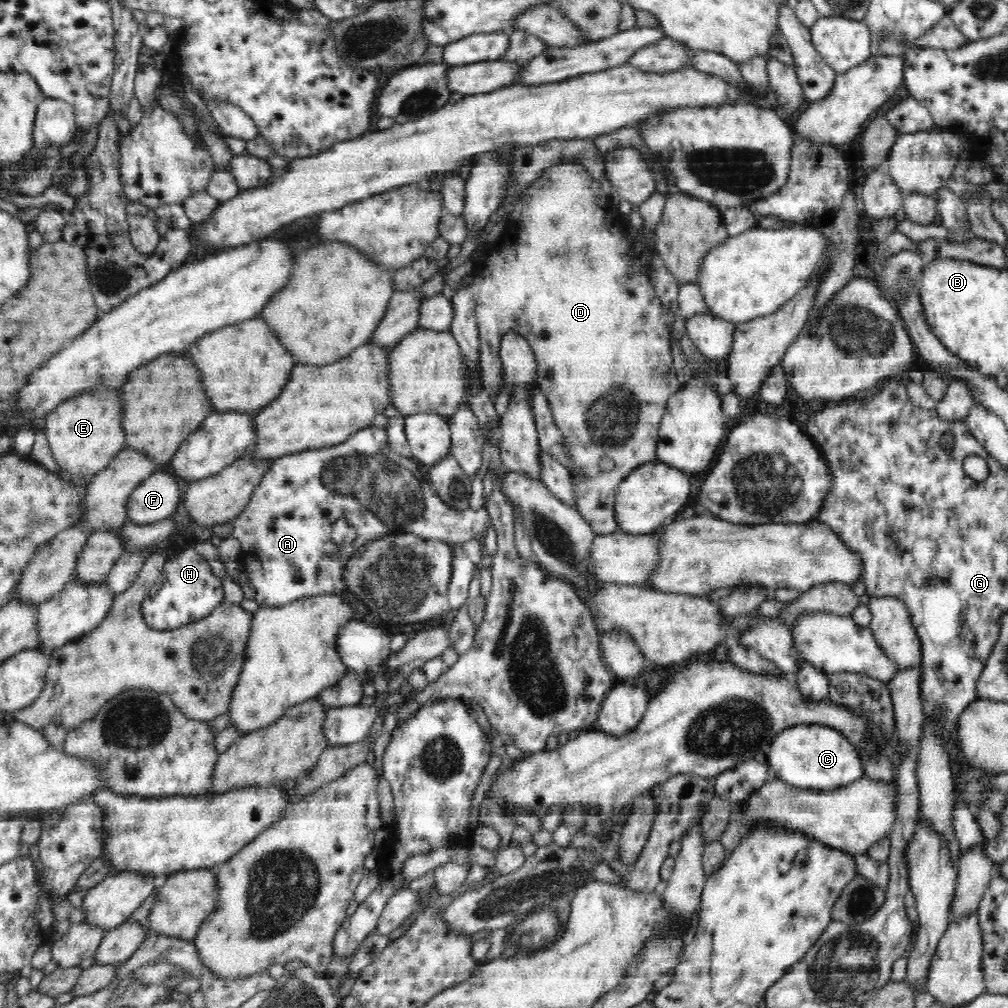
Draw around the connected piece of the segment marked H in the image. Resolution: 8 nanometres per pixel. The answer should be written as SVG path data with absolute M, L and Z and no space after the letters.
M192 547L182 550L176 557L165 562L162 575L149 588L141 613L150 629L174 630L200 621L211 614L223 601L222 578L214 576L210 564Z

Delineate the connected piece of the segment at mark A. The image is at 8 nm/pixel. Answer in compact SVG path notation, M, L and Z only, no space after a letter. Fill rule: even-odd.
M375 426L364 427L348 437L347 441L341 442L339 445L332 445L323 449L306 449L302 453L287 454L286 457L280 457L272 461L268 472L264 474L262 482L258 484L250 502L246 508L232 520L233 536L236 540L240 541L240 554L239 562L244 564L244 572L247 574L250 586L255 591L255 601L259 606L266 606L267 609L275 609L276 606L284 606L290 602L300 601L303 598L318 597L320 595L338 595L338 592L344 590L344 582L342 582L342 574L345 562L365 544L370 544L378 538L382 538L385 534L402 534L404 532L414 533L422 538L436 539L444 543L463 544L470 540L483 540L486 536L486 530L490 528L491 520L486 507L479 510L472 510L470 507L464 510L452 509L450 505L444 504L440 500L436 491L430 487L428 478L424 476L422 468L413 462L411 458L402 456L394 452L394 449L388 445L386 429L378 428ZM343 518L349 522L356 530L357 537L348 544L338 545L330 539L329 533L332 530L332 524L336 520Z

